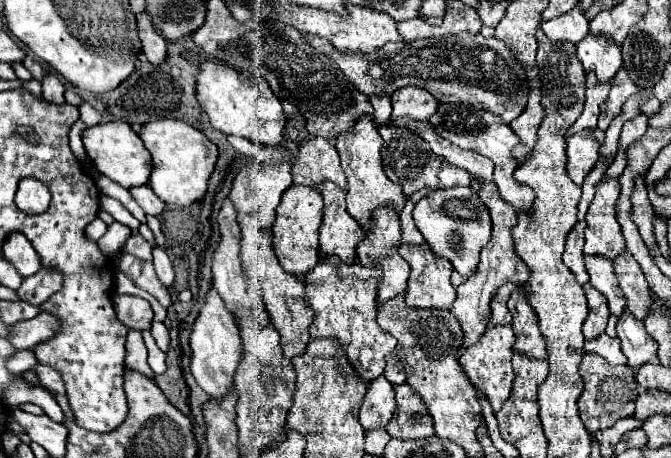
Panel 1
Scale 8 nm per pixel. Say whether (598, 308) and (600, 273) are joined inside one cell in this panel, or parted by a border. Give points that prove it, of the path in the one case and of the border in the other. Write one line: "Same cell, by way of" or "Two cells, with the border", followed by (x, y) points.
Two cells, with the border (589, 282), (591, 286), (599, 290), (607, 299), (610, 314)

